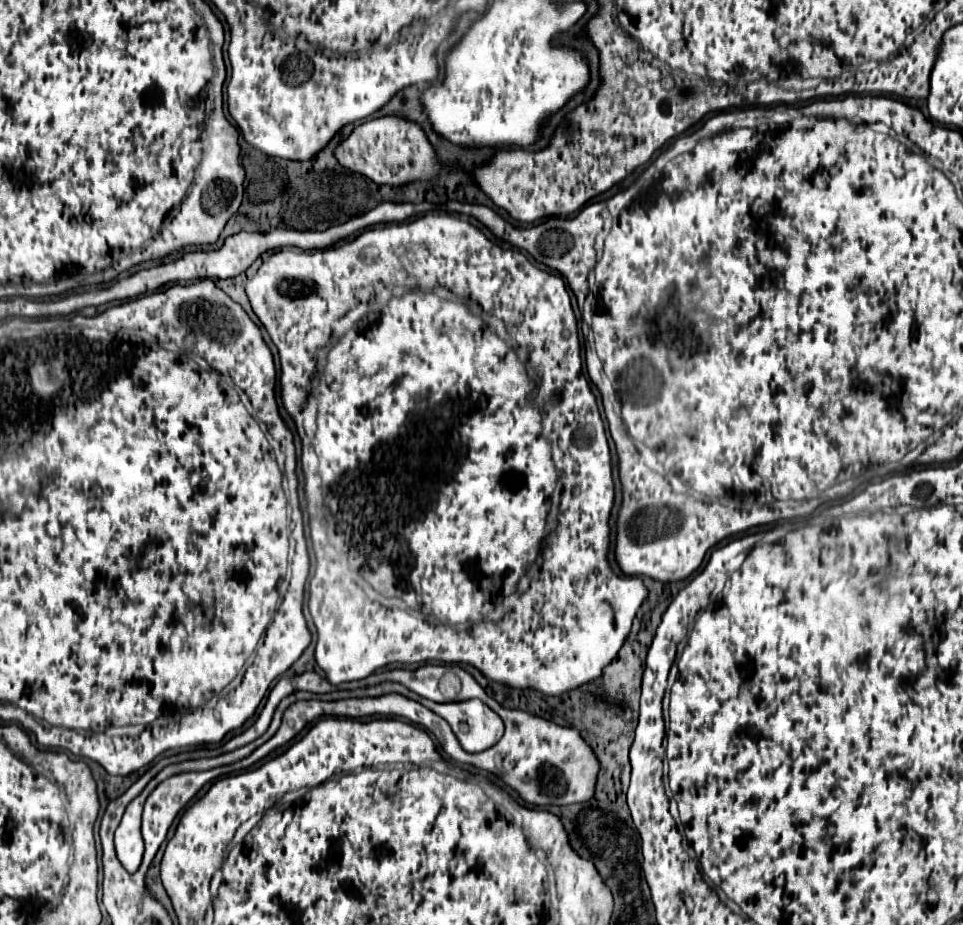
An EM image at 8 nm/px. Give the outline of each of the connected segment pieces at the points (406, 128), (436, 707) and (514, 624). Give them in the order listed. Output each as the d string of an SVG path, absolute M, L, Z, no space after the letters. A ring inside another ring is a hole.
M383 116L359 124L341 144L337 144L335 158L347 170L359 172L375 184L389 186L401 186L413 180L423 180L439 174L441 170L425 132L417 124L397 116Z
M463 700L451 704L425 702L425 706L451 726L465 752L483 752L491 748L503 734L501 718L493 710L485 708L481 700Z
M430 211L430 212L425 212L425 213L421 213L421 214L420 214L420 215L418 215L418 216L417 216L417 218L415 218L415 219L414 219L414 220L409 220L409 222L391 222L391 223L382 223L382 224L378 224L378 225L376 225L376 226L374 226L374 227L373 227L373 228L371 228L371 230L367 230L367 229L366 229L366 230L364 230L364 231L363 231L363 234L359 234L359 236L357 236L357 237L354 237L354 238L353 238L353 240L347 240L347 242L343 242L343 244L337 244L337 246L335 246L335 248L325 248L325 250L315 250L315 252L303 252L303 250L281 250L281 252L275 252L275 254L273 254L273 256L269 256L269 258L267 258L267 260L265 260L265 262L263 262L263 264L261 264L261 268L259 268L259 270L257 270L257 274L255 274L255 276L253 276L253 278L251 278L251 280L249 280L249 282L247 282L247 286L245 286L245 292L247 292L247 298L249 298L249 302L251 302L251 308L253 308L253 312L255 312L255 314L257 314L257 318L259 318L259 320L261 320L261 324L263 324L263 328L265 328L265 330L267 330L267 332L269 332L269 336L271 336L271 340L273 340L273 344L275 344L275 346L277 346L277 350L279 350L279 360L281 360L281 378L279 378L279 380L280 380L280 388L281 388L281 399L282 399L282 403L283 403L283 406L284 406L284 408L285 408L285 410L286 410L286 411L287 411L287 414L289 414L289 415L290 415L290 416L291 416L291 418L293 418L293 420L295 420L295 421L297 421L297 422L299 422L299 423L298 423L298 425L297 425L297 432L298 432L298 435L299 435L299 436L300 436L300 438L301 438L301 440L302 440L302 454L301 454L301 467L302 467L302 471L303 471L303 472L304 472L304 477L305 477L305 478L304 478L304 479L305 479L305 481L304 481L304 491L305 491L305 497L306 497L306 499L307 499L307 500L308 500L308 501L309 501L309 504L308 504L308 510L307 510L307 511L308 511L308 513L309 513L309 517L310 517L310 534L311 534L311 540L313 540L313 548L315 548L315 554L317 554L317 568L315 568L315 574L313 574L313 578L311 578L311 584L309 584L309 612L311 612L311 616L313 616L313 624L315 624L315 628L317 628L317 646L315 646L315 662L317 662L317 664L319 664L319 668L321 668L321 670L323 670L323 672L325 672L325 676L327 676L327 680L329 680L329 682L331 682L331 684L341 684L341 682L353 682L353 680L363 680L363 678L367 678L367 676L371 676L371 674L373 674L373 672L377 672L377 670L379 670L379 668L385 668L385 666L387 666L387 664L395 664L395 662L399 662L399 664L419 664L419 662L429 662L429 661L440 661L440 660L441 660L441 661L442 661L442 662L444 662L444 663L452 663L452 664L456 664L456 663L465 663L465 664L471 664L471 666L477 666L477 670L479 670L479 672L481 672L481 674L483 674L483 676L485 676L485 678L487 678L487 680L491 680L491 682L497 682L497 684L503 684L503 686L509 686L509 688L533 688L533 690L539 690L539 692L541 692L541 694L545 694L545 696L561 696L561 694L565 694L565 692L571 692L571 690L575 690L575 688L579 688L579 686L581 686L581 684L587 684L587 682L591 682L591 680L595 680L595 678L599 678L599 676L603 676L603 668L605 668L605 666L607 666L607 664L609 664L609 662L611 662L611 660L613 660L613 658L615 658L615 656L617 656L617 654L619 654L619 650L621 650L621 648L623 648L623 644L625 644L625 640L627 640L627 636L629 636L629 632L631 632L631 622L633 622L633 618L635 618L635 614L637 614L637 610L639 610L639 608L641 608L641 604L643 604L643 602L645 602L645 598L647 598L647 588L645 588L645 584L643 584L643 580L641 580L641 578L637 578L637 576L617 576L617 574L613 574L613 570L611 570L611 566L609 566L609 560L607 560L607 552L609 552L609 516L611 516L611 510L613 510L613 502L615 502L615 488L613 488L613 476L611 476L611 450L610 450L610 449L609 449L609 444L608 444L608 441L607 441L607 436L605 436L605 432L603 432L603 421L602 421L602 419L601 419L601 415L600 415L600 412L599 412L599 408L598 408L598 406L597 406L597 400L595 400L595 396L593 396L593 392L591 392L591 388L589 388L589 382L587 382L587 380L585 380L585 376L583 376L583 374L581 374L581 354L580 354L580 343L579 343L579 339L578 339L578 324L577 324L577 322L575 322L575 314L573 314L573 310L571 310L571 302L569 302L569 294L567 294L567 290L565 290L565 282L563 282L563 280L561 280L561 276L559 276L559 274L551 274L551 272L545 272L545 270L541 270L541 268L537 268L537 266L533 266L533 264L531 264L531 262L529 262L529 260L527 260L527 258L525 258L525 256L523 256L523 254L521 254L521 252L519 252L519 250L517 250L517 248L503 248L503 246L499 246L499 244L495 244L495 242L493 242L493 240L489 240L489 238L487 238L487 236L485 236L485 234L483 234L483 232L481 232L481 230L479 230L479 228L477 228L477 226L473 226L473 224L471 224L471 222L469 222L469 218L468 218L468 217L466 217L466 216L462 216L462 215L458 215L458 214L453 214L453 213L447 213L447 212L431 212L431 211ZM435 286L443 286L443 288L447 288L447 290L449 290L449 292L453 292L453 294L455 294L455 296L457 296L457 298L463 298L463 296L469 296L469 298L471 298L471 300L475 300L475 302L477 302L477 304L479 304L479 306L481 306L481 308L483 308L483 310L489 310L489 312L493 312L493 316L497 316L497 318L501 318L501 320L503 320L503 322L505 322L505 326L507 326L507 332L509 332L509 334L511 334L511 336L515 336L515 338L517 338L517 344L521 344L521 346L533 346L533 352L531 352L531 362L533 362L533 364L535 364L535 366L537 366L537 368L539 368L539 384L537 384L537 400L545 400L545 404L543 404L543 406L545 406L545 410L547 410L547 412L551 412L551 414L555 414L555 422L553 422L553 430L555 430L555 434L557 434L557 436L555 436L555 438L557 438L557 440L555 440L555 444L557 444L557 448L559 448L559 450L561 450L561 454L563 454L563 458L561 458L561 464L559 464L559 466L561 466L561 470L563 470L563 494L561 494L561 514L559 514L559 525L558 525L558 527L557 527L557 530L555 530L555 532L551 532L551 533L550 533L550 534L549 534L549 530L547 530L547 528L545 528L545 518L547 518L547 514L549 514L549 508L551 508L551 494L553 494L553 458L552 458L552 450L551 450L551 445L550 445L550 443L549 443L549 440L548 440L548 439L545 439L545 436L543 436L543 434L541 434L541 416L539 416L539 412L537 412L537 410L535 410L535 384L533 384L533 380L531 380L531 378L529 378L529 374L527 374L527 370L525 370L525 366L523 366L523 364L521 364L521 360L519 360L519 358L517 358L517 354L515 354L515 352L511 352L511 348L509 348L509 344L507 344L507 342L505 342L505 340L503 340L503 338L499 338L499 336L497 336L497 334L495 334L495 332L493 332L493 330L491 330L491 328L489 328L489 326L485 326L485 322L483 322L483 320L481 320L481 316L479 316L479 314L475 314L475 312L471 312L471 308L469 308L469 306L467 306L467 304L463 304L463 302L455 302L455 300L443 300L443 298L439 298L439 296L437 296L437 294L435 294L435 292L433 292L433 290L431 290L431 288L435 288ZM379 288L382 288L382 289L381 289L381 291L382 291L382 292L381 292L381 294L380 294L380 295L379 295L379 296L377 296L377 290L379 290ZM348 323L349 323L349 326L353 326L353 328L351 328L351 330L349 330L349 332L347 332L347 334L345 334L345 336L341 336L341 338L339 338L339 340L337 340L337 342L333 342L333 344L331 344L331 348L329 348L329 352L327 352L327 358L325 358L325 366L323 366L323 370L321 370L321 374L319 374L319 380L321 380L321 382L319 382L319 388L317 388L317 390L315 390L315 392L313 392L313 396L315 396L315 402L317 402L317 432L315 432L315 436L313 436L313 442L312 442L312 441L311 441L311 437L308 437L308 436L307 436L307 435L306 435L306 433L305 433L305 430L304 430L304 428L303 428L303 427L302 427L302 424L301 424L301 416L299 416L299 412L301 412L301 408L303 408L303 406L305 406L305 404L307 404L307 394L309 394L309 382L311 382L311 376L313 376L313 374L315 374L315 356L317 356L317 352L319 352L319 350L321 350L321 348L323 348L323 346L327 346L327 344L329 344L329 338L331 338L331 332L333 332L333 326L338 326L338 325L339 325L339 324L342 324L342 325L343 325L343 324L344 324L344 326L348 326ZM541 548L542 548L542 554L543 554L543 565L542 565L542 566L541 566L541 568L540 568L540 569L539 569L539 574L538 574L538 578L537 578L537 580L535 580L535 581L534 581L534 582L531 582L531 584L530 584L530 586L529 586L529 588L528 588L528 589L527 589L527 592L520 592L520 593L519 593L519 594L518 594L518 599L517 599L517 604L515 604L515 606L514 606L514 608L513 608L513 610L512 610L512 611L511 611L511 614L505 614L505 616L503 616L503 622L487 622L487 621L484 621L484 620L485 620L485 618L487 618L487 614L489 614L489 612L493 612L493 610L495 610L495 598L501 598L501 600L503 600L503 598L509 598L509 596L511 596L511 594L515 594L515 592L517 592L517 586L519 586L519 580L521 580L521 578L523 578L523 576L525 576L525 572L527 572L527 570L529 570L529 568L531 568L531 566L533 566L533 564L535 564L535 562L537 562L537 556L539 556L539 554L541 554Z

